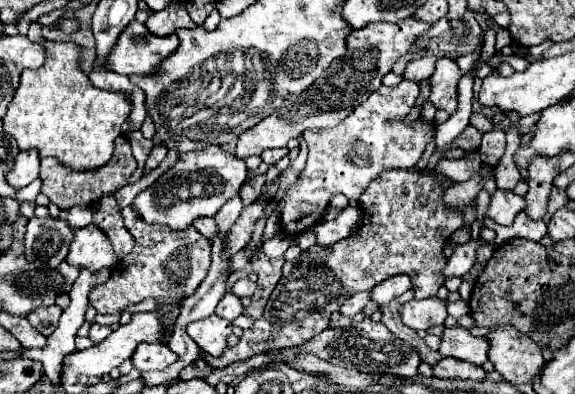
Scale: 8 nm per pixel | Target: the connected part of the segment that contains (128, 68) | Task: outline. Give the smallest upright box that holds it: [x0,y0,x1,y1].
[110,20,178,74]

